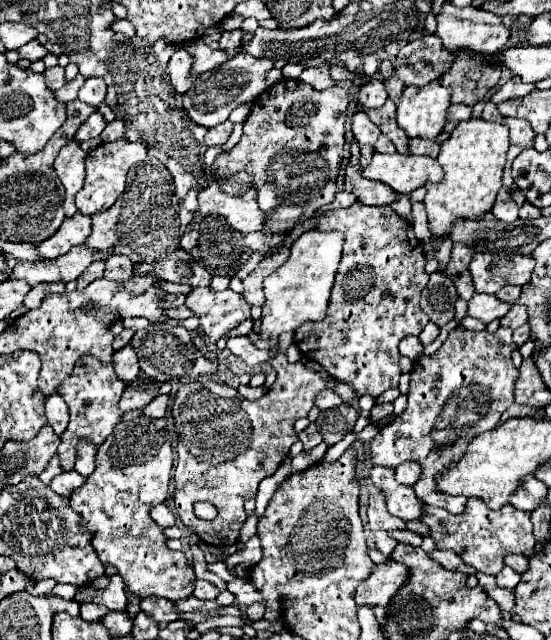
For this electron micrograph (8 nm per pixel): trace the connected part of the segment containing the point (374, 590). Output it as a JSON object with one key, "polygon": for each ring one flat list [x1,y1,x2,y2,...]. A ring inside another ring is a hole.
{"polygon":[[400,562,380,564,376,566,376,572,364,580,356,592,354,600,358,606,390,606,396,592,406,584,408,580,408,568]]}

